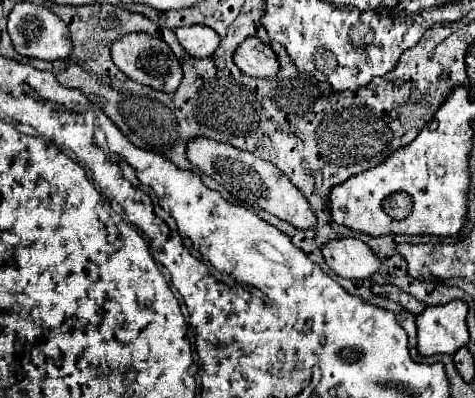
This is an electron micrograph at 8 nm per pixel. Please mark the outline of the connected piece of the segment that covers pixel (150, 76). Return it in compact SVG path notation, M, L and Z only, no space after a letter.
M142 32L140 34L128 34L128 36L122 36L120 40L116 40L112 44L112 62L130 80L146 84L146 86L150 86L154 90L162 90L162 92L172 94L182 82L182 68L180 68L178 58L170 50L170 46L164 40L148 36L148 34L142 34Z

